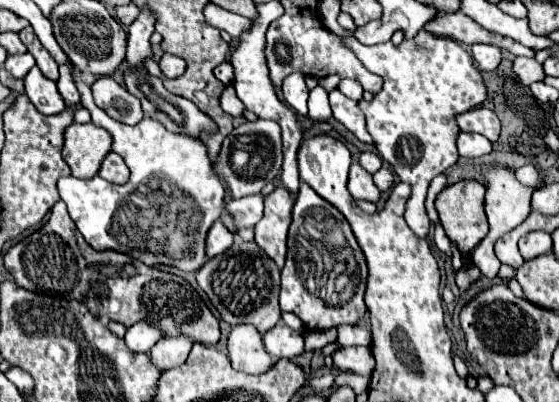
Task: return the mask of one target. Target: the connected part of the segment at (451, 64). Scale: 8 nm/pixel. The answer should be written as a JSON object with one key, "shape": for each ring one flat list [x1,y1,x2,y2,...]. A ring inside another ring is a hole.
{"shape":[[419,33,415,39,405,39,399,47,389,43,363,45,353,35,339,37,359,61,373,73,383,77,383,89,373,101,359,101,365,113,367,131,373,137,375,149,387,161,395,175,411,185,411,197,405,205,405,221,411,231,425,239,429,233,429,217,425,213,425,195,431,179,451,167,459,153,455,135,459,131,455,113,463,113,485,101,485,85,471,55,453,39]]}

